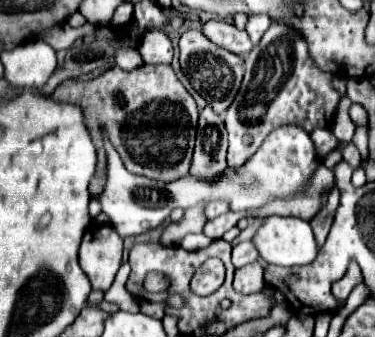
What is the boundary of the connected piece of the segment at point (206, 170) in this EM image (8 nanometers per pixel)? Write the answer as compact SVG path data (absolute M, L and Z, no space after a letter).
M210 105L200 111L196 149L192 157L190 173L198 177L216 177L226 169L226 149L228 133L220 115L214 113Z

